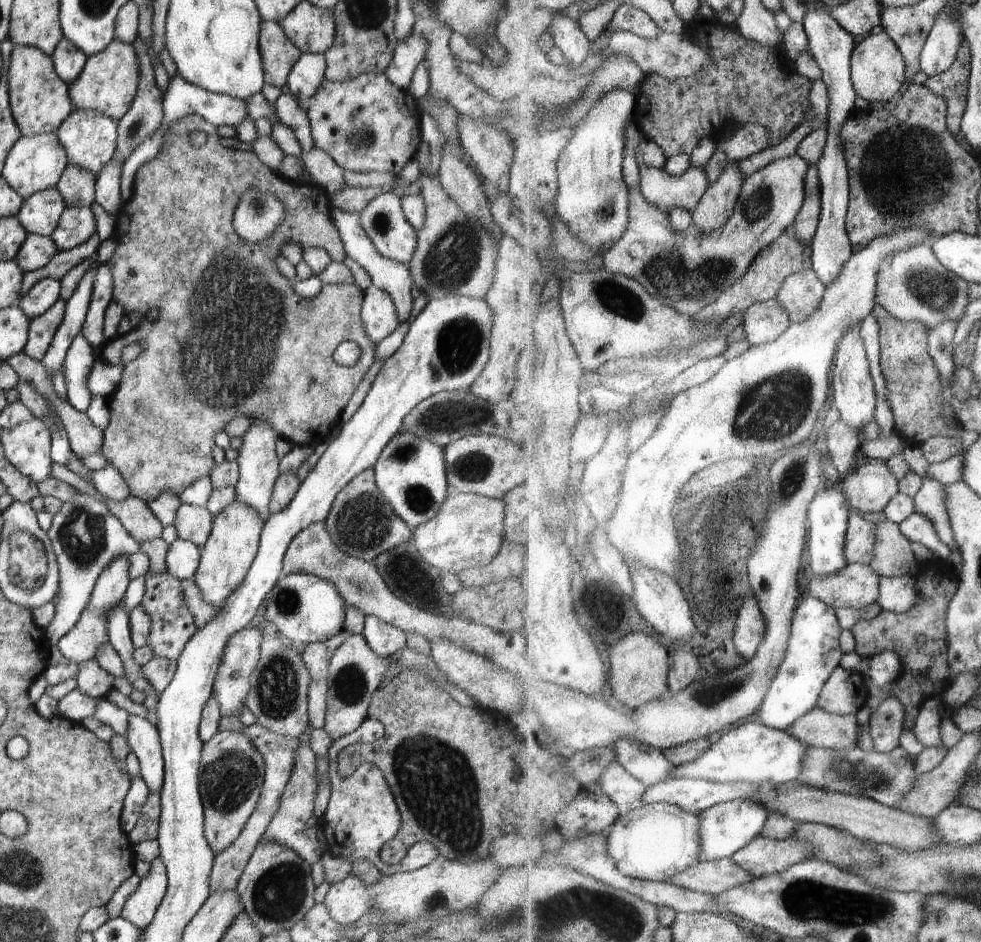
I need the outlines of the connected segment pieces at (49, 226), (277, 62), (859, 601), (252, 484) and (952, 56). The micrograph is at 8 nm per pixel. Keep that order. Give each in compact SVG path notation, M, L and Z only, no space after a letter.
M56 187L43 190L23 201L18 222L29 234L49 236L56 230L58 220L66 208Z
M265 20L260 21L259 49L265 84L282 88L294 63L302 56L302 50L286 38L281 24Z
M851 563L836 576L814 577L810 582L810 594L837 609L861 610L879 602L881 586L882 577L872 565Z
M256 418L256 420L251 420L248 432L241 439L242 446L235 460L240 473L239 481L235 486L235 498L238 498L242 504L250 506L252 510L256 510L258 518L262 518L262 524L266 524L266 518L271 514L270 508L268 508L270 494L272 494L272 488L274 488L276 478L279 476L279 458L276 454L278 434L272 430L270 422Z
M948 12L940 13L936 28L932 30L924 47L921 64L923 72L930 77L942 74L954 66L958 50L964 42L965 32L952 18Z

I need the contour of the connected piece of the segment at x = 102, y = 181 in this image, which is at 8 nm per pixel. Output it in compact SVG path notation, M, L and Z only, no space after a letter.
M112 159L96 175L95 202L110 216L117 216L124 203L120 198L122 168L122 162Z

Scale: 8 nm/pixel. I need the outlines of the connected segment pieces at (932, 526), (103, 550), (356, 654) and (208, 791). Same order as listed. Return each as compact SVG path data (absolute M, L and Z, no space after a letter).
M916 511L914 516L910 516L902 524L902 532L911 539L912 542L924 544L934 552L936 558L949 562L953 555L952 548L940 538L936 523L928 514Z
M76 488L70 502L63 503L62 508L53 513L52 524L47 534L59 568L58 610L53 621L44 630L49 644L53 645L57 644L67 630L80 620L80 615L90 600L102 570L116 556L131 555L141 550L139 541L134 540L126 532L114 514L110 514L106 502L100 502L98 498L90 498L90 494L84 494Z
M345 607L345 620L343 628L349 633L348 638L336 649L329 662L327 672L327 696L324 730L330 734L332 740L354 732L364 720L373 692L384 686L386 672L390 668L391 657L382 658L374 652L366 640L362 638L365 614L354 608Z
M218 731L201 748L198 784L204 813L204 836L214 855L238 838L256 808L264 782L264 758L242 732Z

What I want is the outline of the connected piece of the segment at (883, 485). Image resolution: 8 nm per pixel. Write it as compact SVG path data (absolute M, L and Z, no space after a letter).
M870 459L841 482L851 504L862 512L886 512L891 500L900 492L898 481L886 462Z

